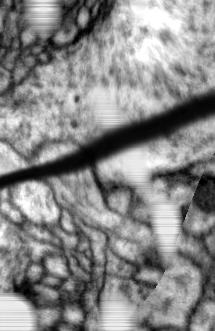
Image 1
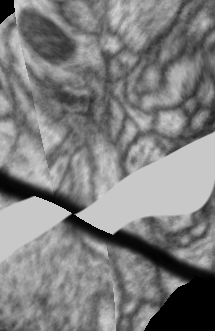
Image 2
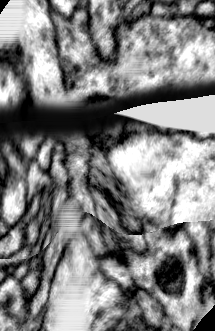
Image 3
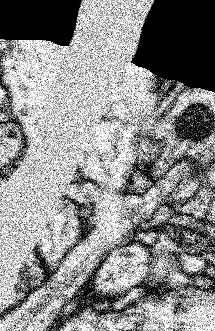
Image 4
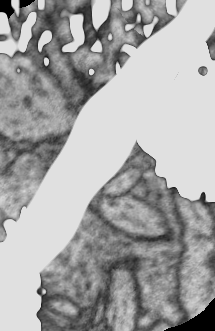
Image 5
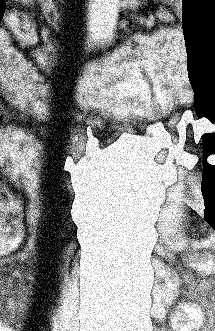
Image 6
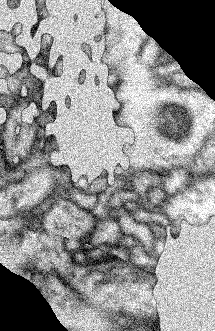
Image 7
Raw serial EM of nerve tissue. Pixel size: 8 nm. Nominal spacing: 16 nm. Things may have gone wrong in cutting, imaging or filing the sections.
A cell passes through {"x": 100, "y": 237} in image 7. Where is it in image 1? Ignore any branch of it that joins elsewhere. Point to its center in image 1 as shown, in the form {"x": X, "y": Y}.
{"x": 57, "y": 266}

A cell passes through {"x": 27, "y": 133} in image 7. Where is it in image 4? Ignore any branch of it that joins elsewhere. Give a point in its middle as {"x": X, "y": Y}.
{"x": 57, "y": 229}

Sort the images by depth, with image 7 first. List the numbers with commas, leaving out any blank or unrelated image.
7, 5, 2, 3, 6, 4, 1

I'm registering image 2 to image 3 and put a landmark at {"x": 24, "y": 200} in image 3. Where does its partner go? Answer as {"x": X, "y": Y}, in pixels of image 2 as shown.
{"x": 159, "y": 119}

